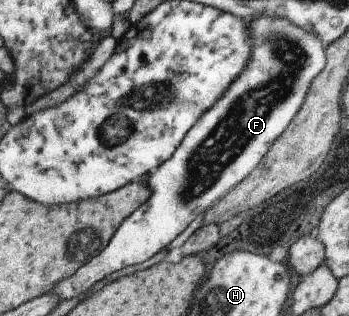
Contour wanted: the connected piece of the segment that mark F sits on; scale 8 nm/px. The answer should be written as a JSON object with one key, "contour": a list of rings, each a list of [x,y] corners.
{"contour":[[[258,16],[244,21],[248,24],[252,36],[250,62],[227,87],[223,96],[186,132],[174,153],[148,173],[147,200],[123,219],[102,251],[89,259],[71,278],[65,278],[55,286],[55,294],[59,294],[61,298],[73,298],[85,292],[89,286],[101,282],[111,272],[117,272],[127,265],[141,264],[161,249],[165,249],[177,234],[181,234],[187,228],[197,214],[205,212],[238,182],[245,179],[265,156],[270,144],[273,144],[287,128],[301,106],[311,80],[323,68],[325,47],[315,35],[306,33],[285,19]]]}

